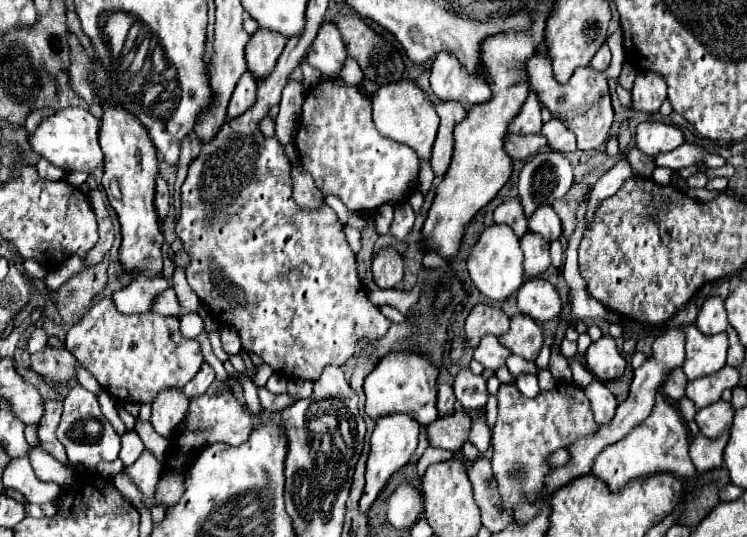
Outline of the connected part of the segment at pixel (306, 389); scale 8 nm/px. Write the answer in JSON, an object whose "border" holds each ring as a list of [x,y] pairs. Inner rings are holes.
{"border":[[[290,379],[288,382],[288,394],[300,400],[303,398],[309,398],[313,391],[313,382],[301,379]]]}

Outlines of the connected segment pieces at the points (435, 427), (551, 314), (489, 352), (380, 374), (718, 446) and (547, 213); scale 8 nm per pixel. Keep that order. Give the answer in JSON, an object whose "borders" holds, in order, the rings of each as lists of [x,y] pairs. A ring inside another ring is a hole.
{"borders":[[[[467,412],[447,414],[443,418],[437,418],[427,428],[429,444],[433,448],[445,448],[457,452],[469,438],[469,428],[471,428],[471,416]]],[[[531,278],[519,288],[517,306],[523,314],[531,316],[539,324],[557,318],[563,310],[557,290],[543,278]]],[[[487,334],[483,336],[481,344],[475,348],[473,358],[485,368],[485,370],[499,370],[501,366],[505,366],[507,356],[511,356],[511,350],[507,350],[495,336]]],[[[389,354],[379,364],[375,370],[365,378],[365,414],[373,420],[379,420],[383,416],[391,414],[411,414],[421,428],[427,428],[439,414],[435,408],[437,402],[437,368],[431,366],[423,356],[419,354]]],[[[725,432],[721,438],[715,438],[715,440],[707,440],[703,434],[697,434],[689,448],[689,456],[691,456],[695,468],[699,472],[707,472],[707,470],[721,466],[723,448],[725,448],[727,440],[729,440],[729,432]]],[[[539,206],[529,220],[529,230],[543,236],[547,242],[561,238],[561,220],[551,206]]]]}

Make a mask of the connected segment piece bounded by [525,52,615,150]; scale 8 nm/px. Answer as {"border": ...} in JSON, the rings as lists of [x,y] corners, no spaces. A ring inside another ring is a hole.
{"border":[[[535,52],[527,60],[525,72],[529,88],[539,96],[541,106],[547,108],[557,120],[561,120],[569,130],[575,132],[579,150],[593,150],[609,140],[615,114],[607,88],[607,76],[603,72],[595,72],[591,66],[577,68],[565,84],[559,84],[551,70],[551,60],[547,56],[541,56],[539,52]]]}

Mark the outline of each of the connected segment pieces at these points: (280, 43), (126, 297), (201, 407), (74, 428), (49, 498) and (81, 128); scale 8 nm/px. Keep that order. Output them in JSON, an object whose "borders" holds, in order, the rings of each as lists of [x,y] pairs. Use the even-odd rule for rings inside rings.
{"borders":[[[[259,28],[245,46],[245,60],[249,72],[255,78],[265,78],[267,74],[271,74],[271,68],[275,66],[279,54],[283,52],[285,42],[287,42],[285,36]]],[[[159,274],[155,278],[137,276],[129,286],[113,294],[113,302],[121,314],[151,314],[155,298],[169,288],[167,280]]],[[[213,382],[211,388],[209,388],[203,396],[191,400],[187,418],[185,418],[183,424],[177,428],[177,436],[173,438],[173,450],[171,450],[169,460],[167,460],[167,466],[165,466],[167,476],[157,484],[155,496],[153,496],[153,498],[143,496],[143,494],[135,488],[135,484],[133,484],[123,472],[113,478],[113,484],[115,484],[115,488],[121,492],[121,496],[125,496],[125,500],[129,500],[133,506],[145,504],[145,506],[151,508],[151,506],[155,506],[155,504],[163,504],[163,506],[167,508],[169,504],[175,504],[175,500],[183,494],[183,482],[185,482],[185,478],[183,478],[181,472],[185,470],[185,464],[189,466],[191,456],[197,454],[197,450],[201,450],[203,446],[213,444],[213,442],[224,442],[229,446],[239,446],[249,438],[251,430],[253,430],[253,418],[251,418],[251,414],[233,398],[233,392],[231,392],[229,384],[227,384],[227,382]]],[[[77,386],[69,392],[69,396],[63,402],[63,414],[57,428],[57,438],[65,446],[67,462],[77,472],[95,472],[99,462],[111,462],[119,454],[119,434],[113,430],[109,420],[103,416],[97,396],[87,392],[85,388]]],[[[27,456],[23,460],[11,460],[3,476],[5,476],[3,486],[19,490],[31,504],[47,504],[47,502],[55,504],[57,484],[37,480]]],[[[63,108],[55,112],[51,118],[43,120],[41,126],[29,136],[31,148],[47,158],[51,164],[63,168],[65,172],[87,172],[91,174],[95,168],[103,166],[103,152],[99,146],[99,130],[101,120],[83,108]]]]}

